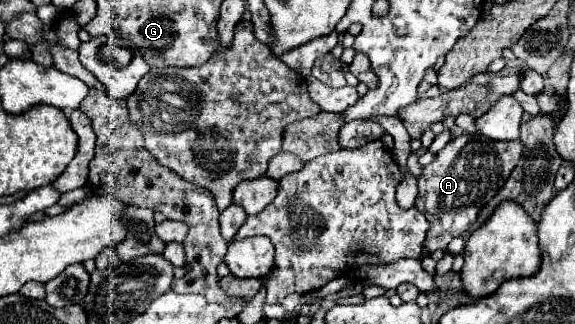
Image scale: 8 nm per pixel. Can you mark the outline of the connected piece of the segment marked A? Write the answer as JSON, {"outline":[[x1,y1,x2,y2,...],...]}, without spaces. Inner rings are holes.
{"outline":[[463,135,463,139,449,141,445,149,437,153,437,159,423,169,423,177,419,177,415,207,431,221,425,251,447,249,453,237,463,235,477,221,485,203,501,189,501,183,505,185,521,155,523,143,519,139,491,141,483,135]]}

